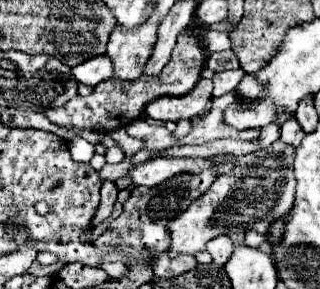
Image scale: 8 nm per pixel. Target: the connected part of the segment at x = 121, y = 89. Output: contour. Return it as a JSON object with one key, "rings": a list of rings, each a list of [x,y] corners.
{"rings":[[[187,27],[177,35],[177,45],[173,49],[173,55],[169,63],[163,67],[159,75],[141,75],[135,81],[123,81],[123,79],[107,79],[101,81],[95,91],[89,97],[77,97],[71,99],[69,103],[55,107],[55,109],[45,109],[45,117],[51,123],[59,123],[63,127],[87,127],[97,133],[109,133],[119,127],[127,127],[131,121],[141,119],[145,105],[151,103],[153,99],[161,95],[185,95],[189,93],[195,83],[201,77],[201,71],[207,61],[207,51],[201,43],[201,29],[199,27]]]}

